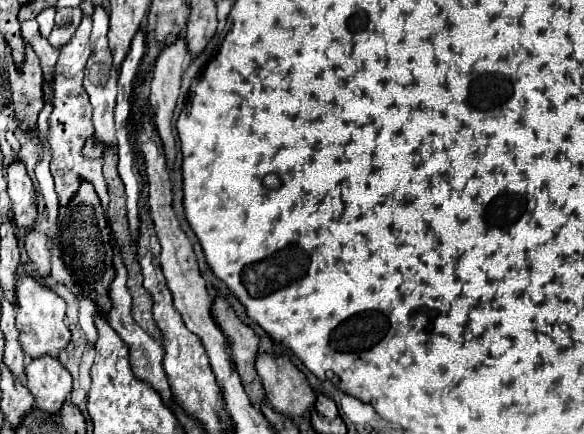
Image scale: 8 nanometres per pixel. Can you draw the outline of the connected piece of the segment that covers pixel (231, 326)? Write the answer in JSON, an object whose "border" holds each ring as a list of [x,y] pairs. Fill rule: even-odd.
{"border":[[[221,294],[215,296],[211,314],[213,314],[215,322],[219,324],[219,328],[223,330],[223,334],[229,338],[231,358],[233,358],[233,362],[237,366],[237,372],[239,372],[239,376],[243,380],[245,392],[249,394],[253,406],[255,408],[261,408],[261,402],[265,398],[265,392],[263,392],[259,374],[255,370],[257,344],[259,344],[257,334],[235,316],[235,312],[229,306],[229,302]]]}

